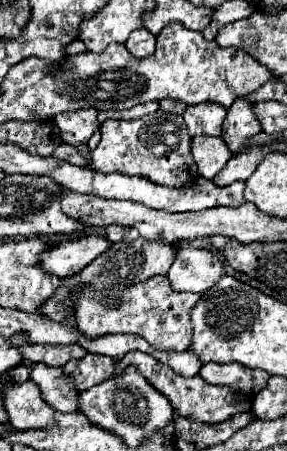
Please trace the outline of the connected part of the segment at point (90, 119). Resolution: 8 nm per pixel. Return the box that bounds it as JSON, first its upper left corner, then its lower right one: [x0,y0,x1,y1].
[54,110,100,146]

